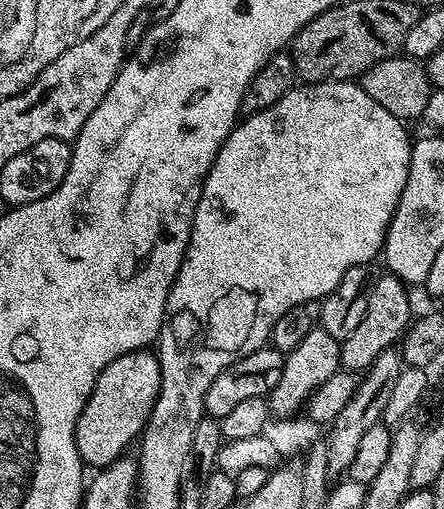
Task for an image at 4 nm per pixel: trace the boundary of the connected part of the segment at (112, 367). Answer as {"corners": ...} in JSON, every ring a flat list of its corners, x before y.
{"corners":[[152,350,132,351,123,357,115,357,99,373,95,389,75,427,75,445,86,468,109,467,122,458,129,446,138,442,146,423,153,416,153,406,161,388,161,363]]}

